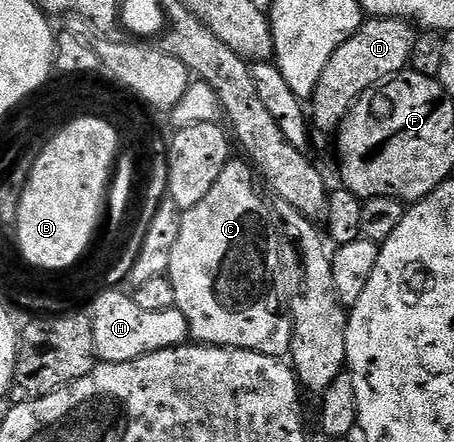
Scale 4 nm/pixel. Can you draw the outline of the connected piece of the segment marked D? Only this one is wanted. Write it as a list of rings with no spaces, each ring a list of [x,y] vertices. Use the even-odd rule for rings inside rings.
[[[397,18],[367,19],[358,32],[352,34],[352,38],[348,38],[348,42],[344,42],[344,46],[340,46],[340,50],[336,50],[336,54],[332,54],[332,58],[328,58],[328,66],[324,66],[324,74],[320,74],[320,82],[312,97],[313,127],[315,129],[316,127],[331,128],[331,130],[341,128],[342,121],[350,113],[350,107],[358,101],[363,92],[367,92],[369,88],[375,87],[379,82],[385,82],[390,77],[399,75],[410,64],[410,52],[414,48],[415,35],[415,29],[405,20]]]

